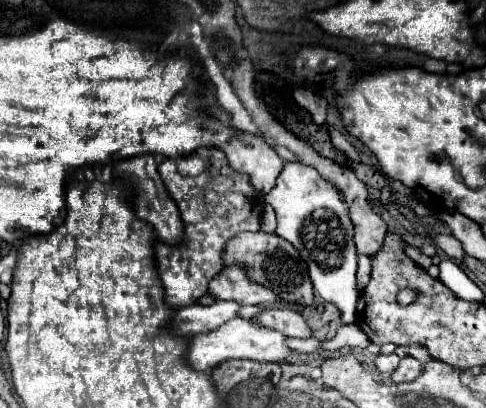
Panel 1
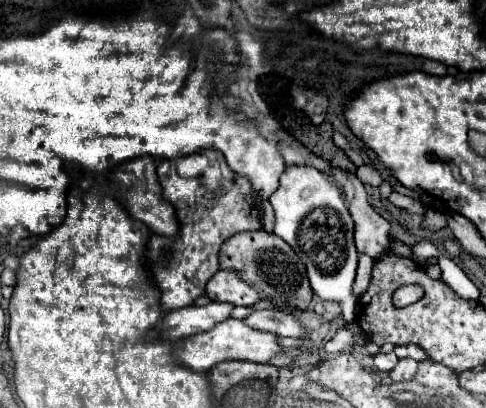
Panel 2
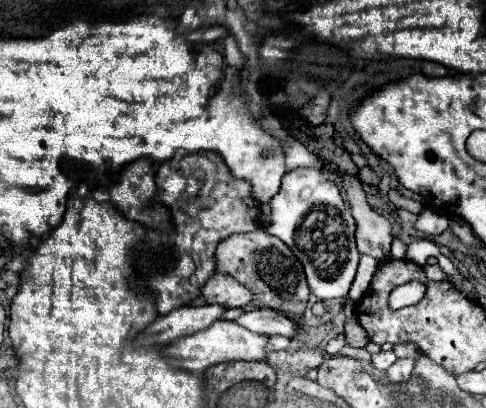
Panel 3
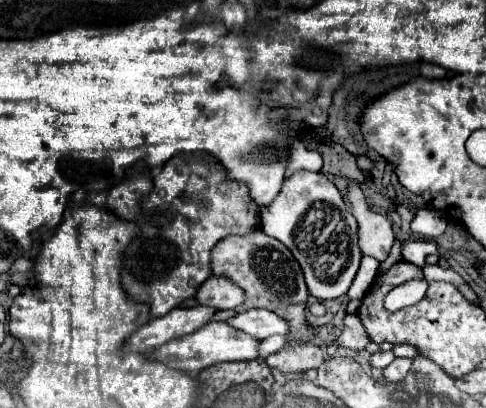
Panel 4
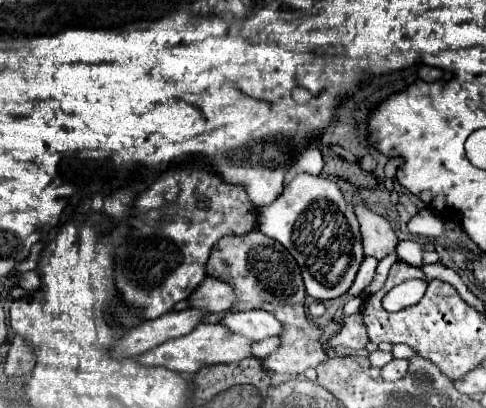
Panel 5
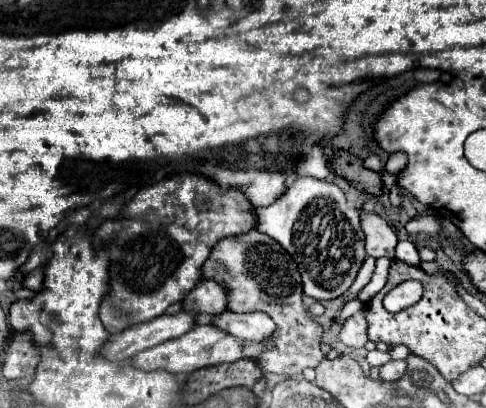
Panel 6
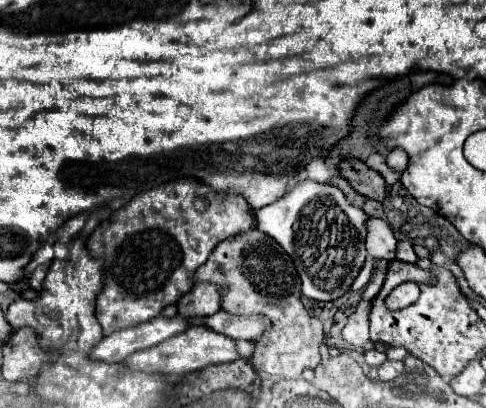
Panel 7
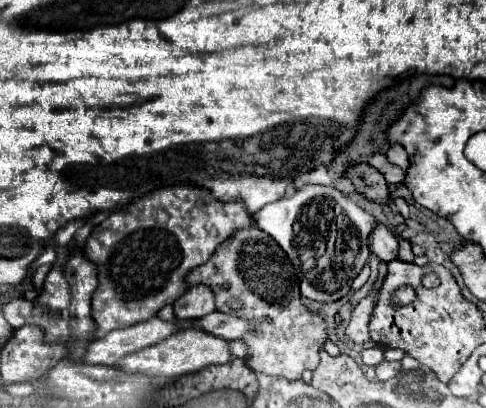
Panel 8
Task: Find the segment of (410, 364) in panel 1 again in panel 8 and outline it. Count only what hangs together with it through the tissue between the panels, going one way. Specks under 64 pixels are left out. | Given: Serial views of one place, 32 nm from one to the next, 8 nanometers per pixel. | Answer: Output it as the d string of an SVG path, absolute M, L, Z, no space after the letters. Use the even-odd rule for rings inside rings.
M384 360L384 362L380 362L376 366L376 378L378 380L390 380L390 378L398 376L400 370L402 370L402 364L400 362L386 362Z

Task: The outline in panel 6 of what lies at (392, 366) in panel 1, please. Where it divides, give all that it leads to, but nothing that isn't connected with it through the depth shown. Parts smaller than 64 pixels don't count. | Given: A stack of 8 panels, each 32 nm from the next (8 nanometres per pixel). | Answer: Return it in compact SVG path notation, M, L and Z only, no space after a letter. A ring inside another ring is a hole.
M372 350L372 352L368 352L366 360L368 360L370 366L378 366L380 368L390 360L390 354L388 352L380 352L380 350Z

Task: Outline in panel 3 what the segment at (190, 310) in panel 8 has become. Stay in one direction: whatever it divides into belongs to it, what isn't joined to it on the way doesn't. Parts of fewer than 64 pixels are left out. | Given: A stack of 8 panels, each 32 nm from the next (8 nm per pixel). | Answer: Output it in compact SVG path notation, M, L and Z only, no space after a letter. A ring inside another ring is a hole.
M214 274L202 288L202 296L210 304L228 304L228 308L246 306L254 300L254 292L230 274Z

